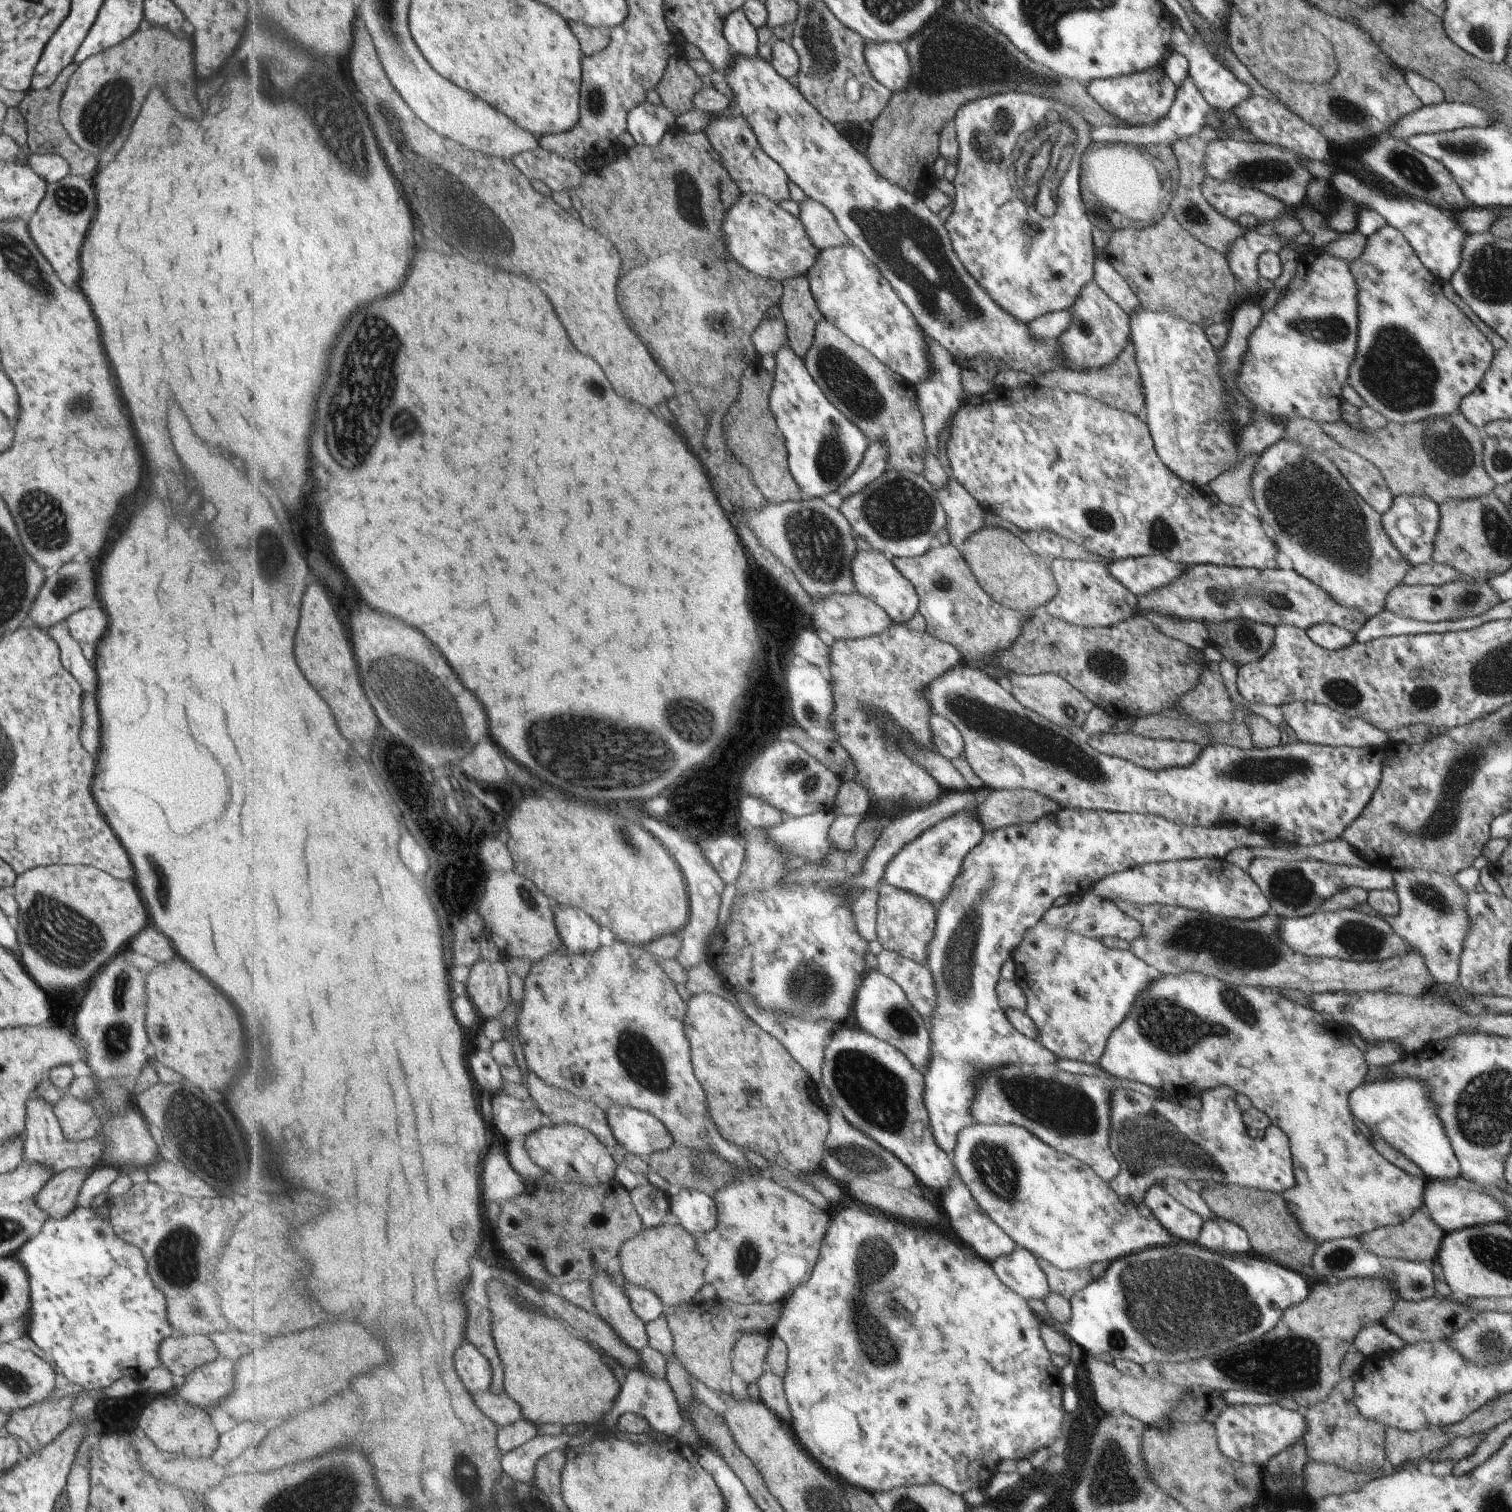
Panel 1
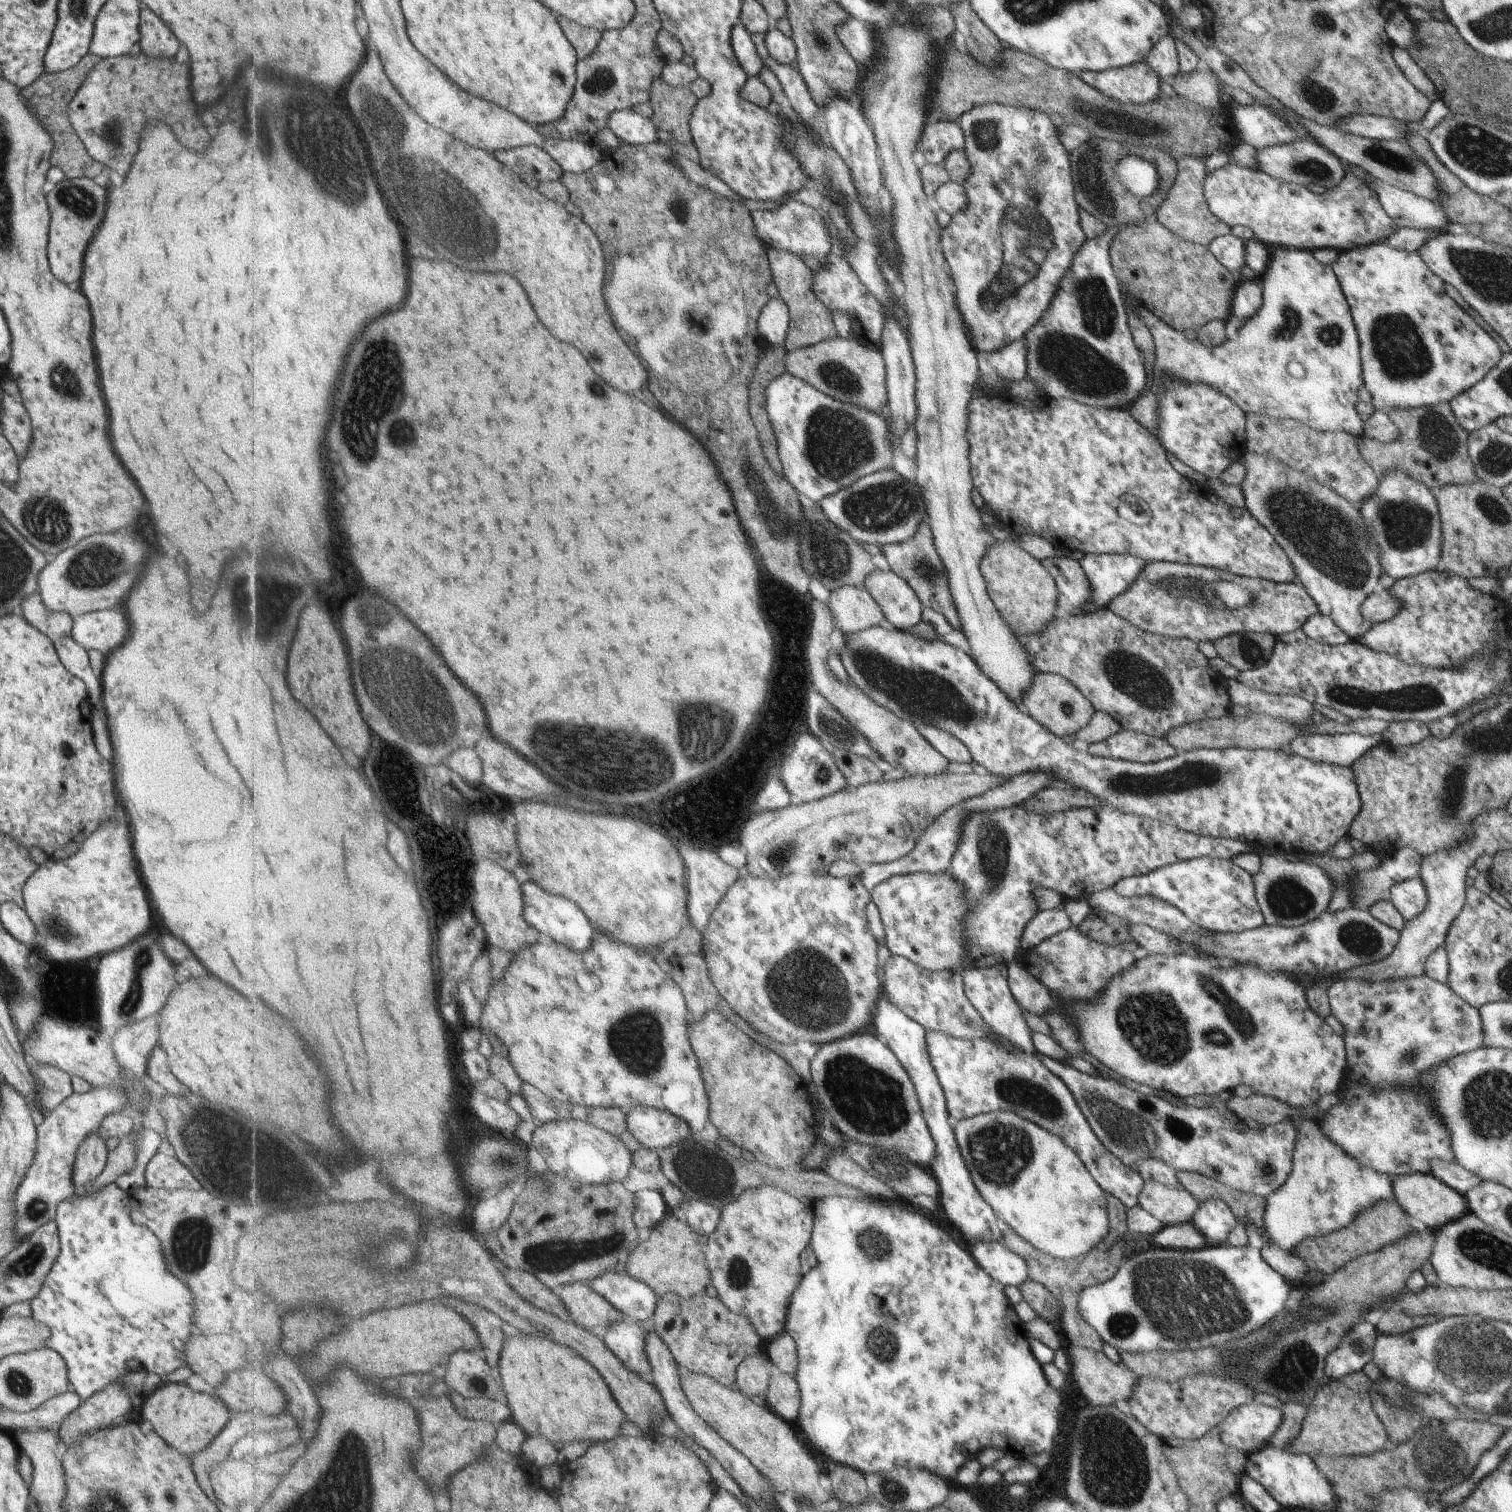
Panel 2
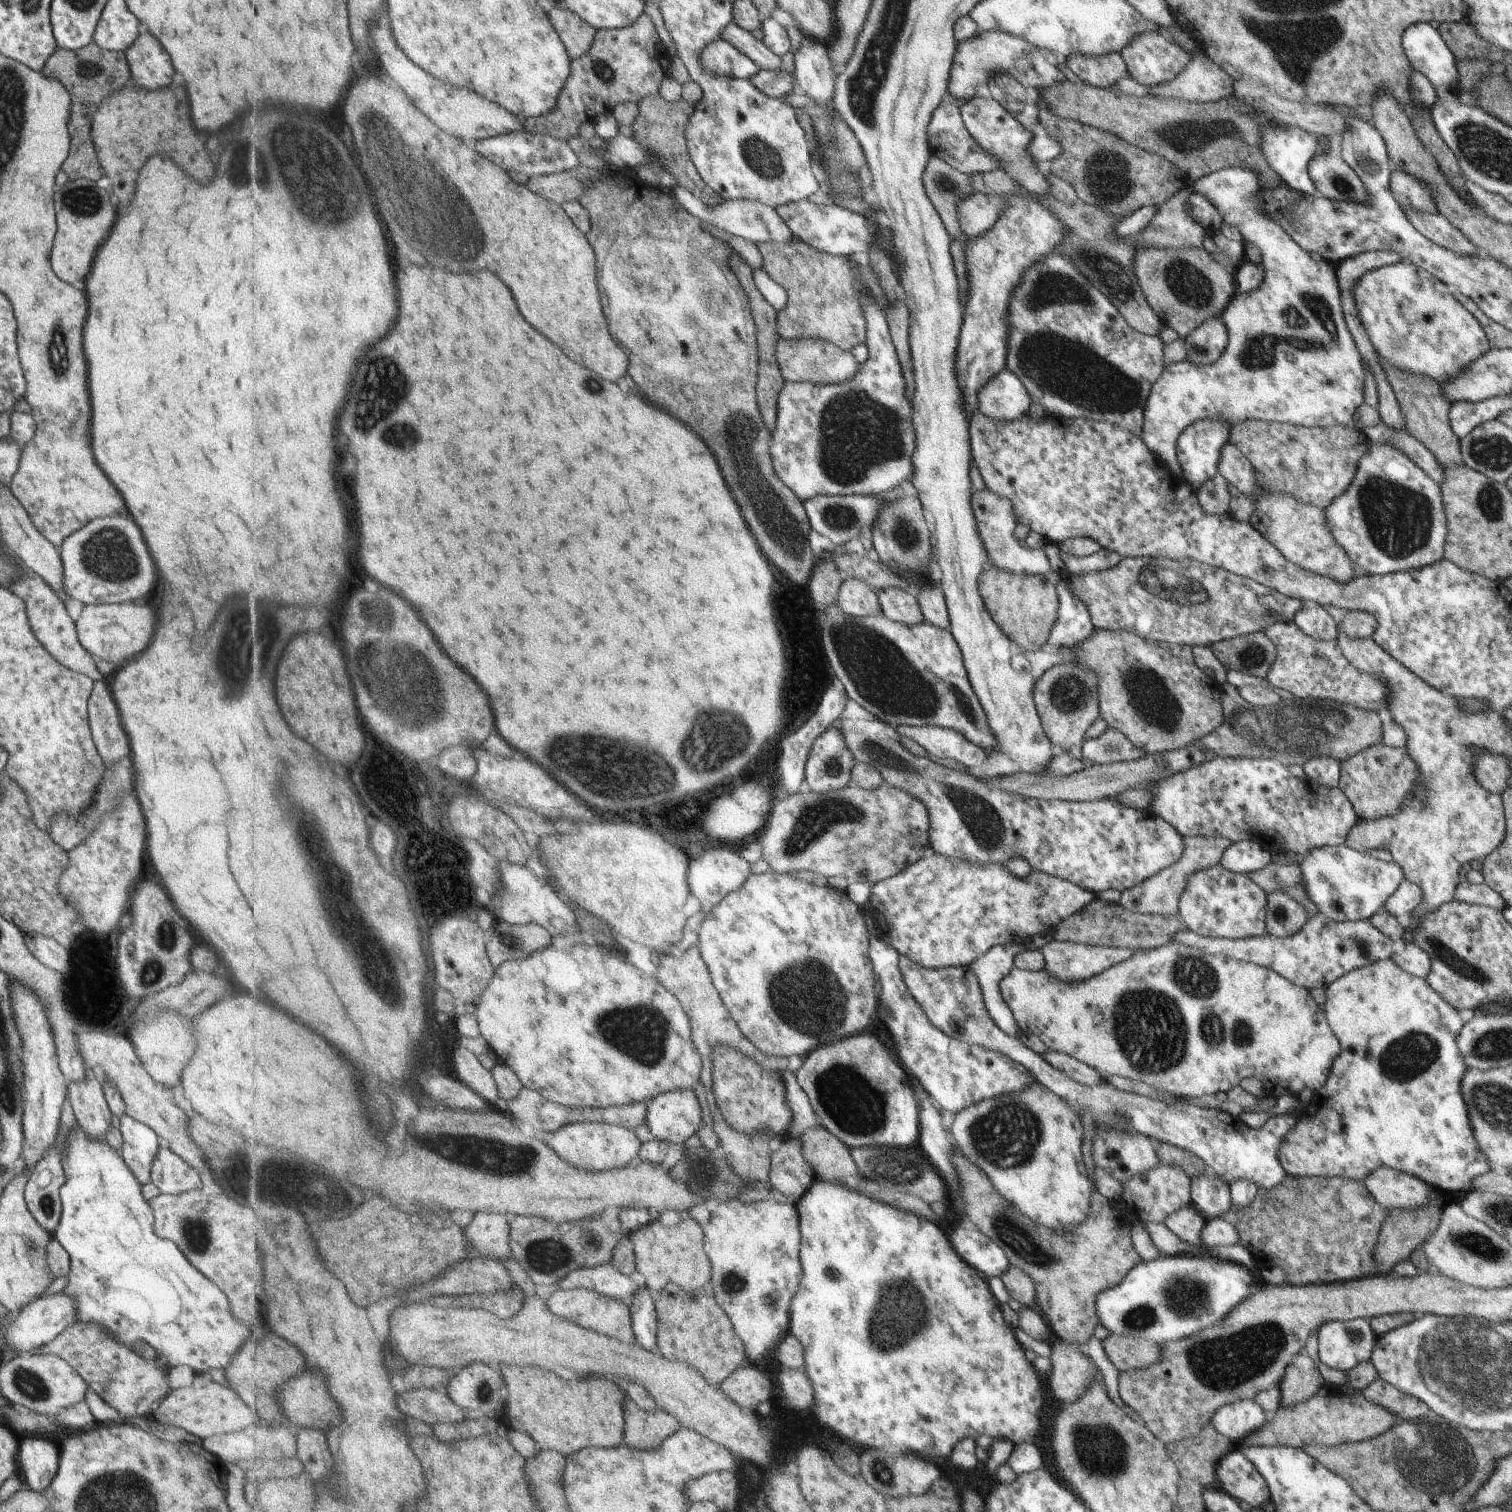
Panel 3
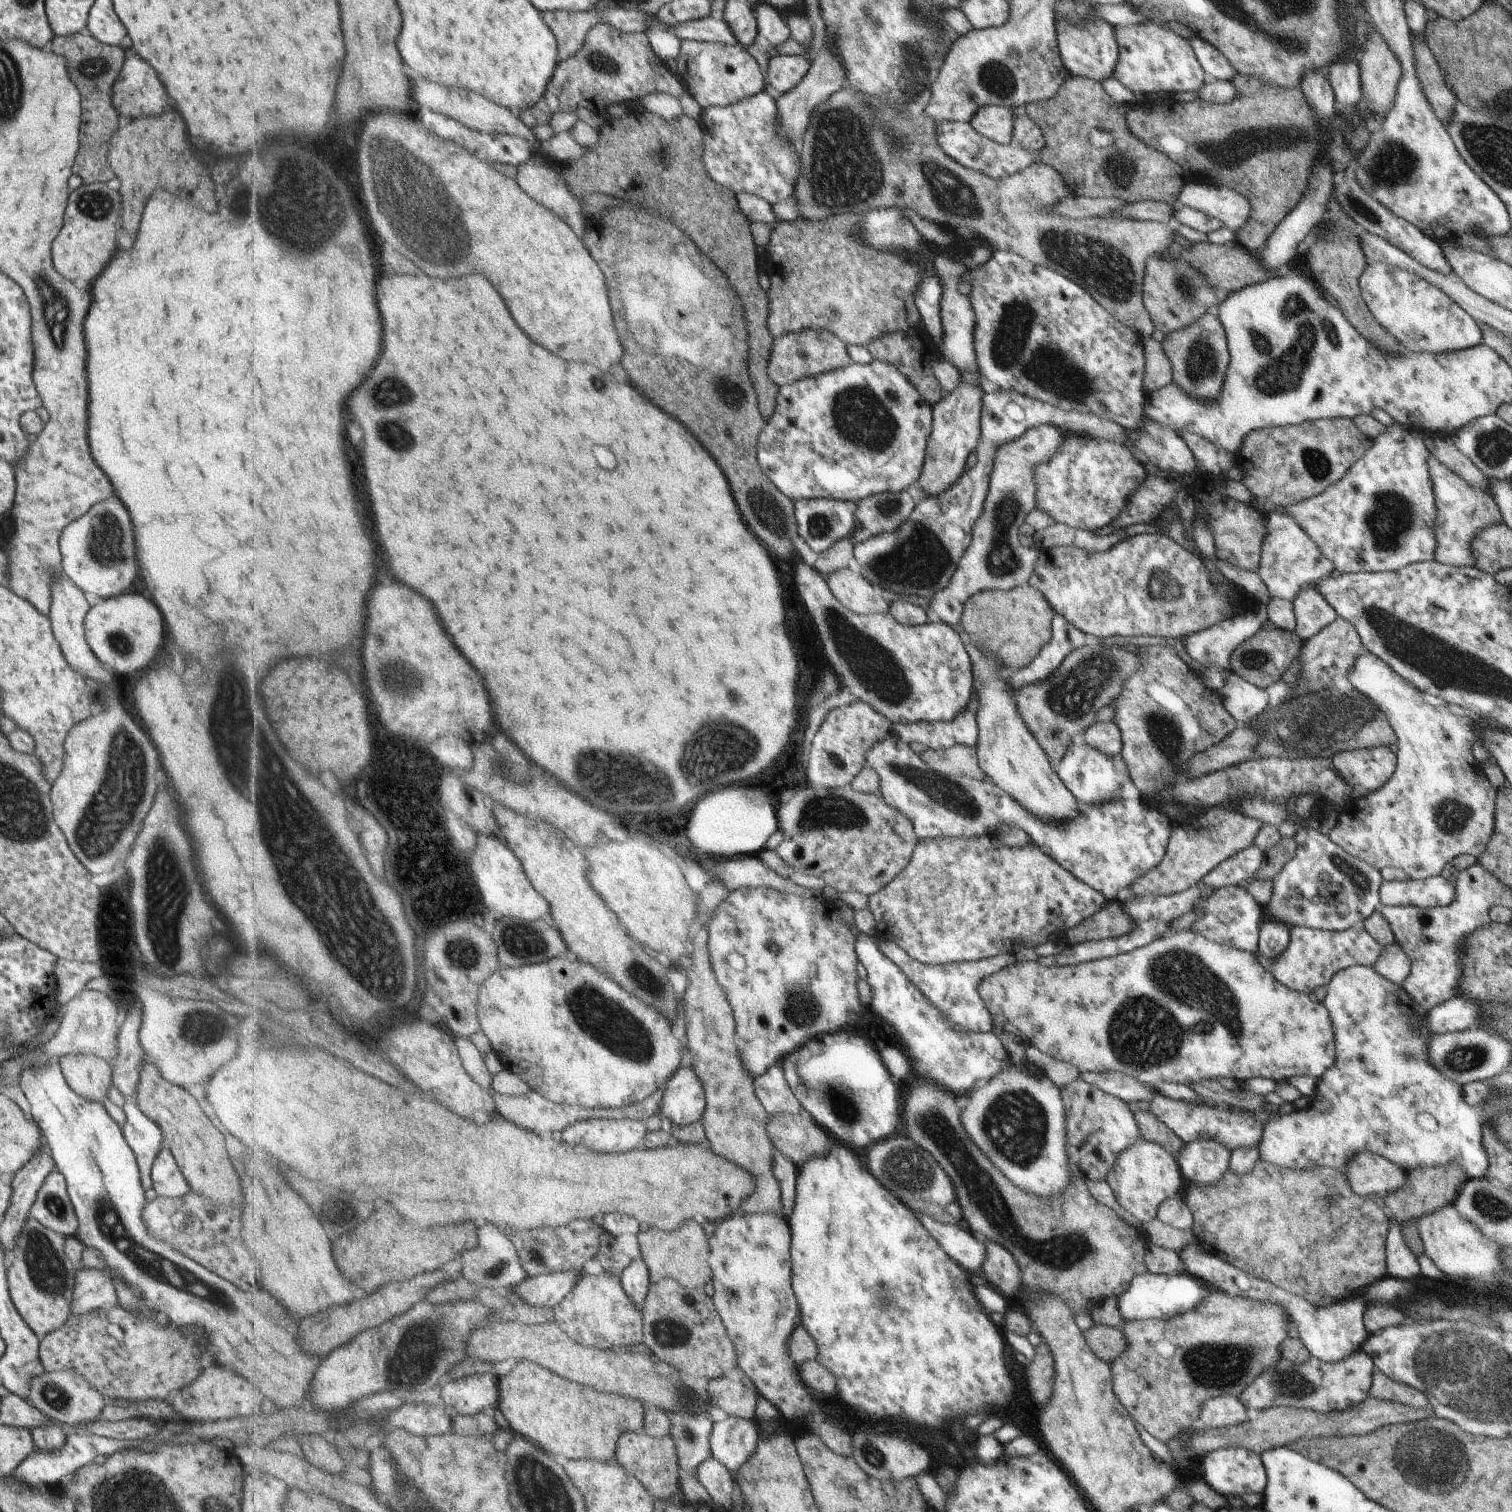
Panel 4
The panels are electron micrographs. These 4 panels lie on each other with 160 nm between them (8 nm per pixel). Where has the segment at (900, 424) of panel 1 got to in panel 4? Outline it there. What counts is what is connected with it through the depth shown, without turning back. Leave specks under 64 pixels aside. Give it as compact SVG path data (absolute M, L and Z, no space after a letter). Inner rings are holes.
M810 328L787 333L775 338L768 371L771 378L782 387L805 377L845 368L852 363L847 348L848 344L827 329Z

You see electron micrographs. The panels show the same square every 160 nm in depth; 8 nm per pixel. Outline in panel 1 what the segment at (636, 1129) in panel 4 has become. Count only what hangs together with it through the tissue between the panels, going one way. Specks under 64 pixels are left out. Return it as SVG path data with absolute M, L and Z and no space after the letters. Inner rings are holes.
M571 1123L545 1126L529 1134L525 1148L537 1166L559 1181L595 1186L616 1179L618 1167L613 1153L591 1130L583 1126Z

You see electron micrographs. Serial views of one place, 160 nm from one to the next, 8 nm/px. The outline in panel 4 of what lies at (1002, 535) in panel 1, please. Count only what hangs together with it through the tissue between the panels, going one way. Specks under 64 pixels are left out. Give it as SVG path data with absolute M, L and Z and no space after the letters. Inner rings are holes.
M1025 584L1004 591L983 591L969 597L956 626L968 636L968 640L962 641L967 650L982 647L997 654L1007 666L1006 673L1010 673L1035 660L1040 649L1048 644L1054 616L1055 612L1044 596L1035 587Z

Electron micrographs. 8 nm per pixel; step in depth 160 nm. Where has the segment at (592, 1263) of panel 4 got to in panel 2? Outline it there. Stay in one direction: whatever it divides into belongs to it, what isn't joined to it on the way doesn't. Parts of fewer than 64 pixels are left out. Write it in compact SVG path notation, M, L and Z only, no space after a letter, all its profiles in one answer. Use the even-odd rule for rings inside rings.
M573 1282L556 1289L561 1302L565 1304L568 1320L587 1328L594 1325L608 1326L611 1322L621 1320L623 1316L597 1290L587 1282Z

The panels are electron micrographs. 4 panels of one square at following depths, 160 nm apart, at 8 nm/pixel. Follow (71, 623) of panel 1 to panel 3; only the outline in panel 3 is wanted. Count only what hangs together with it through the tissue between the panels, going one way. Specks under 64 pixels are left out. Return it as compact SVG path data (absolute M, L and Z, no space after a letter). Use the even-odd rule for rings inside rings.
M127 602L127 604L85 605L74 622L78 644L98 661L104 660L119 666L125 658L139 654L151 640L155 626L155 614L145 602Z

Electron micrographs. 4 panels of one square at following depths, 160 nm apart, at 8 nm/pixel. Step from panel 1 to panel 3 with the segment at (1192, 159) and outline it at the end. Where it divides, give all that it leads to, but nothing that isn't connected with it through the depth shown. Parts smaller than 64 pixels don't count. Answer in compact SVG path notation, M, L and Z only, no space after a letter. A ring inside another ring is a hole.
M1188 183L1186 186L1177 190L1176 194L1173 194L1169 201L1163 202L1160 206L1157 206L1156 217L1151 218L1148 223L1147 232L1141 236L1141 241L1144 247L1149 246L1173 246L1173 248L1190 248L1193 246L1202 246L1202 240L1205 235L1210 235L1205 228L1201 228L1195 218L1191 216L1189 212L1189 206L1191 202L1187 202L1187 196L1191 196Z

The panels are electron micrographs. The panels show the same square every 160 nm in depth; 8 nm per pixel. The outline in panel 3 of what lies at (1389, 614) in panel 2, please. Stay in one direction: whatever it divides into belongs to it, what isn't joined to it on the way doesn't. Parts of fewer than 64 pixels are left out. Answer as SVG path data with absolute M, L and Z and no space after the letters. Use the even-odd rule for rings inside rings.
M1332 609L1331 615L1335 619L1336 626L1339 626L1339 630L1347 638L1370 638L1375 630L1375 626L1377 626L1375 616L1369 614L1369 612L1363 612L1363 610L1347 610L1344 612L1342 609Z

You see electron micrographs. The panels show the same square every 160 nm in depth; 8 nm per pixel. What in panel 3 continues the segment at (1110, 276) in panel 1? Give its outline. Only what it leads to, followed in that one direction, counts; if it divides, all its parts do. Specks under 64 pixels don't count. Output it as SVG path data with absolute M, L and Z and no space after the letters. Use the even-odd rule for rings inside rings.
M1227 166L1225 170L1217 170L1216 174L1209 174L1209 177L1188 182L1188 186L1192 193L1197 192L1197 194L1205 196L1209 204L1221 216L1222 222L1231 224L1231 226L1235 226L1239 230L1239 234L1241 234L1244 242L1252 244L1259 250L1264 279L1260 288L1253 290L1252 293L1243 294L1243 292L1238 291L1237 296L1233 298L1228 309L1225 310L1224 314L1221 314L1221 318L1225 318L1224 326L1229 326L1229 350L1224 350L1224 353L1220 355L1220 358L1217 358L1216 362L1211 362L1211 364L1193 364L1189 360L1183 360L1181 362L1170 362L1165 366L1164 373L1161 374L1160 378L1157 378L1156 383L1152 386L1152 394L1148 396L1148 405L1145 406L1145 422L1141 426L1141 434L1138 435L1147 447L1147 450L1156 455L1173 475L1181 478L1181 467L1179 466L1179 462L1177 462L1176 452L1179 437L1193 422L1203 420L1203 418L1205 420L1213 418L1217 422L1221 422L1224 419L1225 422L1229 422L1231 427L1246 419L1256 419L1266 422L1285 422L1294 426L1303 426L1304 428L1348 426L1355 429L1356 427L1353 426L1354 414L1359 408L1359 404L1363 402L1363 366L1361 366L1361 358L1359 358L1360 352L1357 352L1359 348L1355 348L1355 344L1351 340L1352 334L1347 332L1347 324L1343 322L1344 310L1343 306L1339 306L1339 290L1337 290L1337 280L1335 280L1333 268L1329 264L1325 264L1325 259L1313 260L1308 252L1301 250L1295 242L1292 242L1292 239L1275 222L1271 222L1271 220L1268 220L1259 212L1259 206L1257 206L1257 200L1255 200L1255 192L1259 188L1255 172L1251 172L1251 170L1243 168L1243 166Z

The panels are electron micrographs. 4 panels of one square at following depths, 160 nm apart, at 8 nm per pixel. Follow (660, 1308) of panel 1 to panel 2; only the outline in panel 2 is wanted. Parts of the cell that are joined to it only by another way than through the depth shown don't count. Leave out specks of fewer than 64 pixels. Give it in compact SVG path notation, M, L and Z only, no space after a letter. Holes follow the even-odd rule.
M613 1269L591 1281L586 1281L629 1320L650 1324L660 1297L645 1282L626 1272Z

